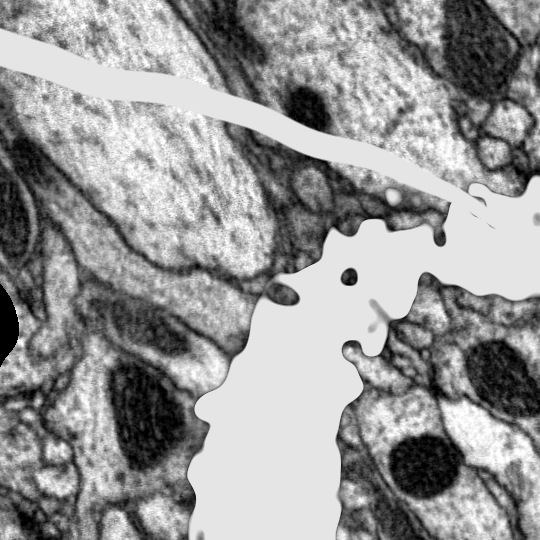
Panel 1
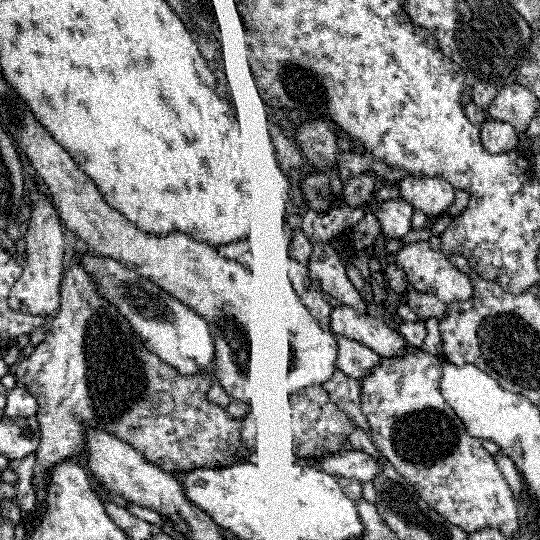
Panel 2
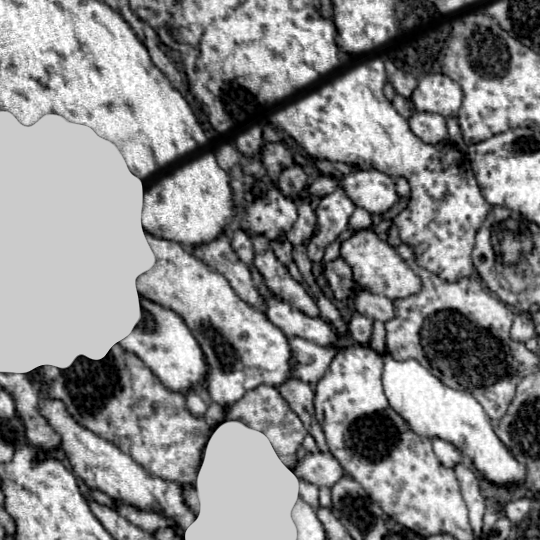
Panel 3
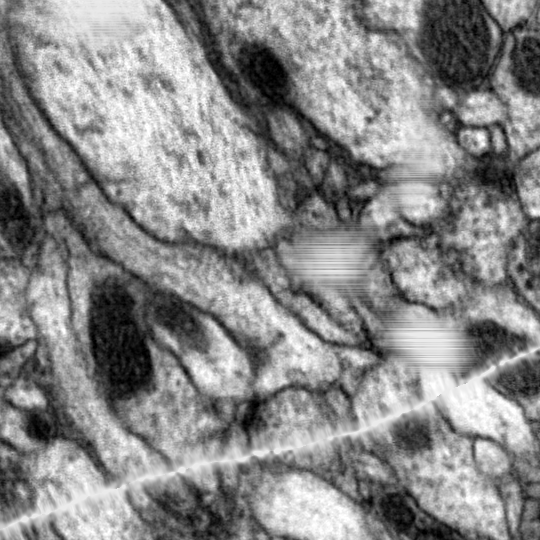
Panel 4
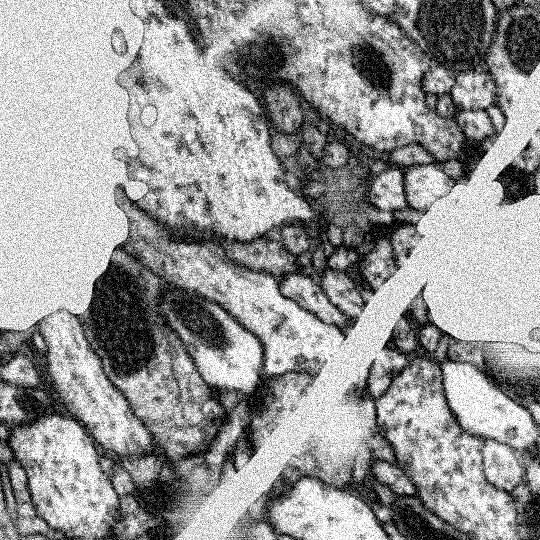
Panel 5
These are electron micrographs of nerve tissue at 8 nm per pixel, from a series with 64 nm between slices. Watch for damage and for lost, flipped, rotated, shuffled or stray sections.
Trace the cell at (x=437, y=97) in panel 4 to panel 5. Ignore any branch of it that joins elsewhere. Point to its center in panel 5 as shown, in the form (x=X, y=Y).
(x=440, y=81)

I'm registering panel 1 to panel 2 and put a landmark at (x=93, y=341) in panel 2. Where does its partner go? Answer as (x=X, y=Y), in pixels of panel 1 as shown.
(x=119, y=386)

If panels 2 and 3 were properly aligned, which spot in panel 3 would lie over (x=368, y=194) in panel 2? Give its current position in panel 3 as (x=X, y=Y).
(x=305, y=191)

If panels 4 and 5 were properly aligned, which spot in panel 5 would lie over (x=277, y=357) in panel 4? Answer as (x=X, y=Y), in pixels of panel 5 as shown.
(x=281, y=342)

